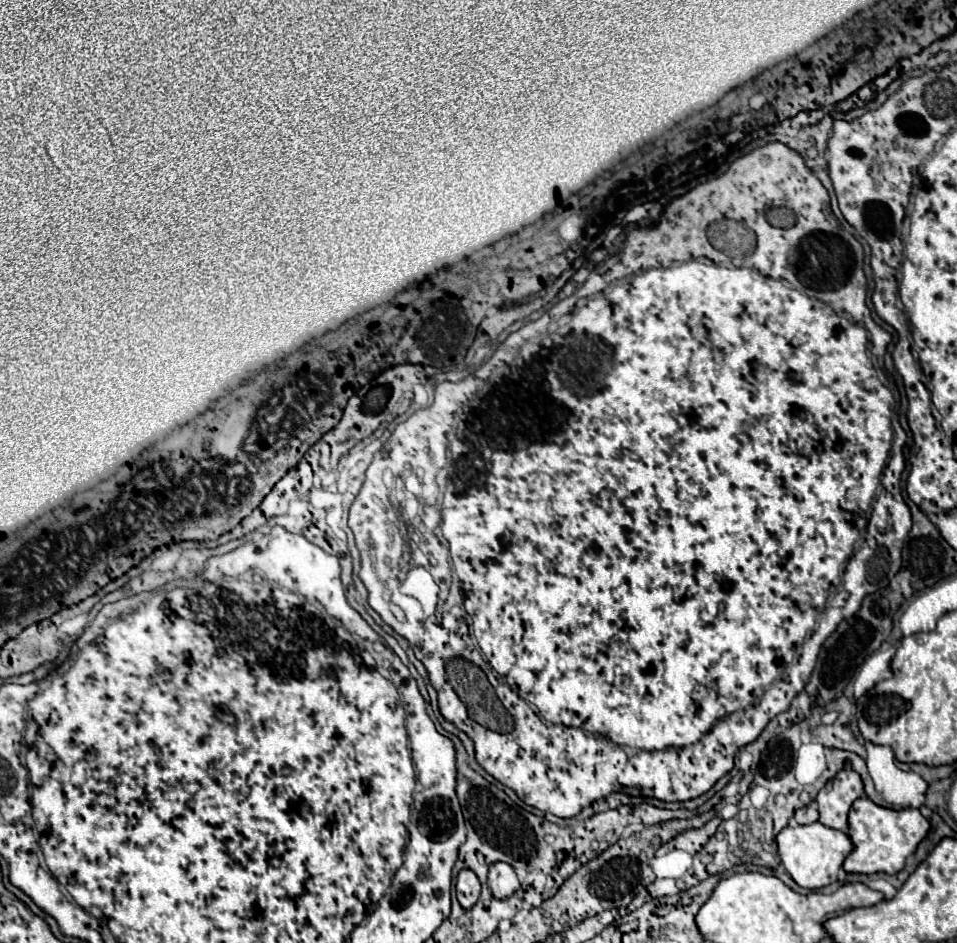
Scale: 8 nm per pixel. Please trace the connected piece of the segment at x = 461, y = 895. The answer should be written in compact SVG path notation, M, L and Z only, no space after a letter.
M463 869L459 875L457 875L457 899L461 903L461 907L467 911L471 909L477 899L479 899L479 891L481 891L481 883L477 879L477 875L471 871L471 869Z

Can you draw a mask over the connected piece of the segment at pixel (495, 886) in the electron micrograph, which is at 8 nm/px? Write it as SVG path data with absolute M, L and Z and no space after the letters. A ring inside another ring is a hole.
M493 863L489 867L489 881L487 883L489 883L489 889L495 899L507 899L519 887L519 879L517 879L513 867L507 863Z

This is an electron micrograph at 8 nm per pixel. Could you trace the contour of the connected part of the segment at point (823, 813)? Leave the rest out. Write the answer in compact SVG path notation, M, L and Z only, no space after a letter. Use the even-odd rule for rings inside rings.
M853 769L839 771L817 795L819 821L831 829L847 833L847 815L855 799L863 797L863 781Z

